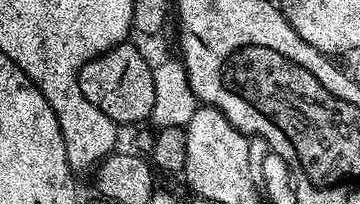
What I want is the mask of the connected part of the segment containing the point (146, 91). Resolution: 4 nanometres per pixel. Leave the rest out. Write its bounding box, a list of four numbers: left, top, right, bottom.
[78,42,156,126]

